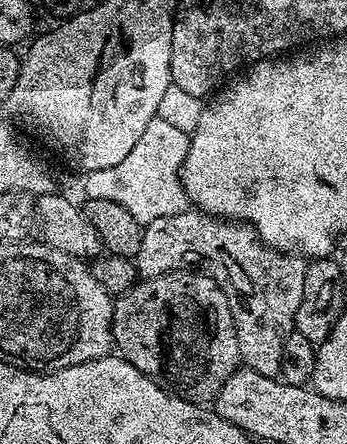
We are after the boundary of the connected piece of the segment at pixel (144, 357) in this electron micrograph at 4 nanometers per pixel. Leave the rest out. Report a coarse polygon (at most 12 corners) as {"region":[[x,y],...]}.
{"region":[[209,274],[142,278],[113,303],[117,357],[213,399],[239,369]]}

